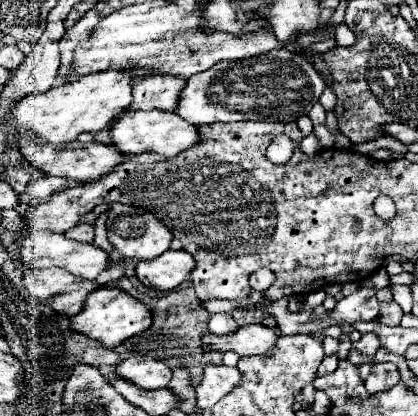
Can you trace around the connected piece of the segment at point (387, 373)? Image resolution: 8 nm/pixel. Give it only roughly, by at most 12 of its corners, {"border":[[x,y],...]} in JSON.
{"border":[[391,362],[375,364],[365,388],[369,394],[389,390],[399,382]]}

